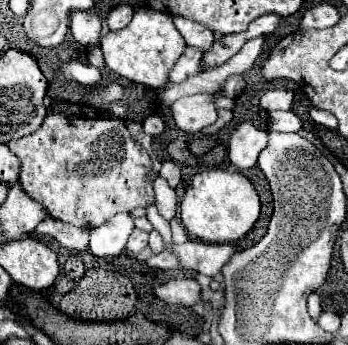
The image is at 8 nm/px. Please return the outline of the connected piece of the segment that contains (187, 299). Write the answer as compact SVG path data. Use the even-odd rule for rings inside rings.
M173 278L165 284L155 286L153 294L169 304L181 304L181 306L193 306L199 300L201 286L193 278Z

